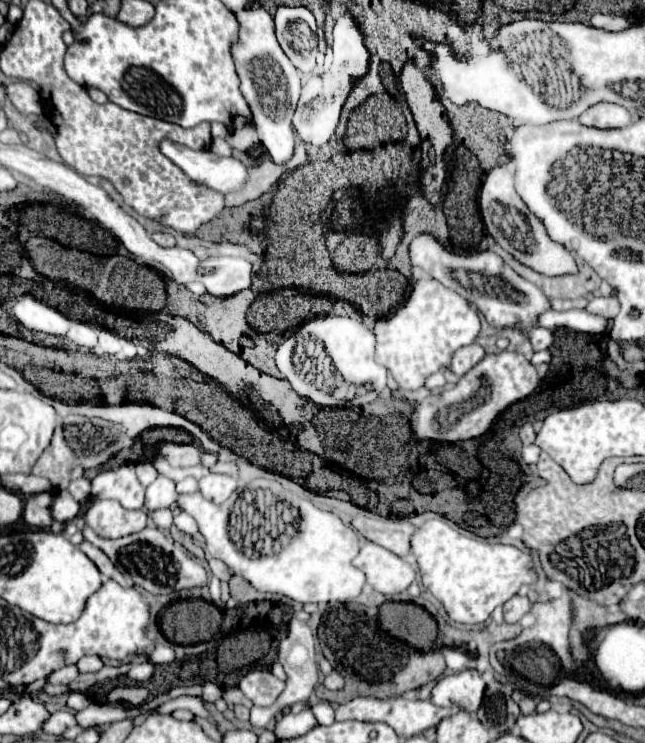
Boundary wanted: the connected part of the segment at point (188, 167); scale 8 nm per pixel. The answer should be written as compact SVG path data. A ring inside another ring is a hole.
M162 139L158 149L192 181L204 183L218 193L238 191L248 179L244 163L234 157L218 157L212 151L194 151L170 139Z

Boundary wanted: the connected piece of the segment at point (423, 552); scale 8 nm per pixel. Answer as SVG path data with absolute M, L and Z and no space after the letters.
M438 519L426 521L412 535L412 553L422 573L422 585L444 605L452 621L466 625L484 623L490 613L516 595L522 585L532 585L538 579L530 553L514 545L488 543L492 540L495 537L483 538L456 523Z

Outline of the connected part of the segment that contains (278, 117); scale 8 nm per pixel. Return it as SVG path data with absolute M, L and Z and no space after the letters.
M244 9L236 13L236 19L240 25L238 39L232 43L230 51L236 73L240 77L240 91L252 111L252 121L258 129L260 143L264 145L272 161L282 165L294 153L292 115L300 97L300 77L296 73L296 67L278 45L274 35L274 21L266 9Z

